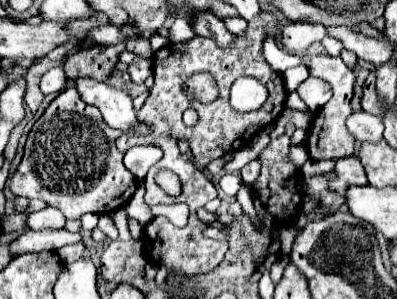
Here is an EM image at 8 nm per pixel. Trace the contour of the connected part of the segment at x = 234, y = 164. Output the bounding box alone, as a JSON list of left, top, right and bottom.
[224,125,274,173]

